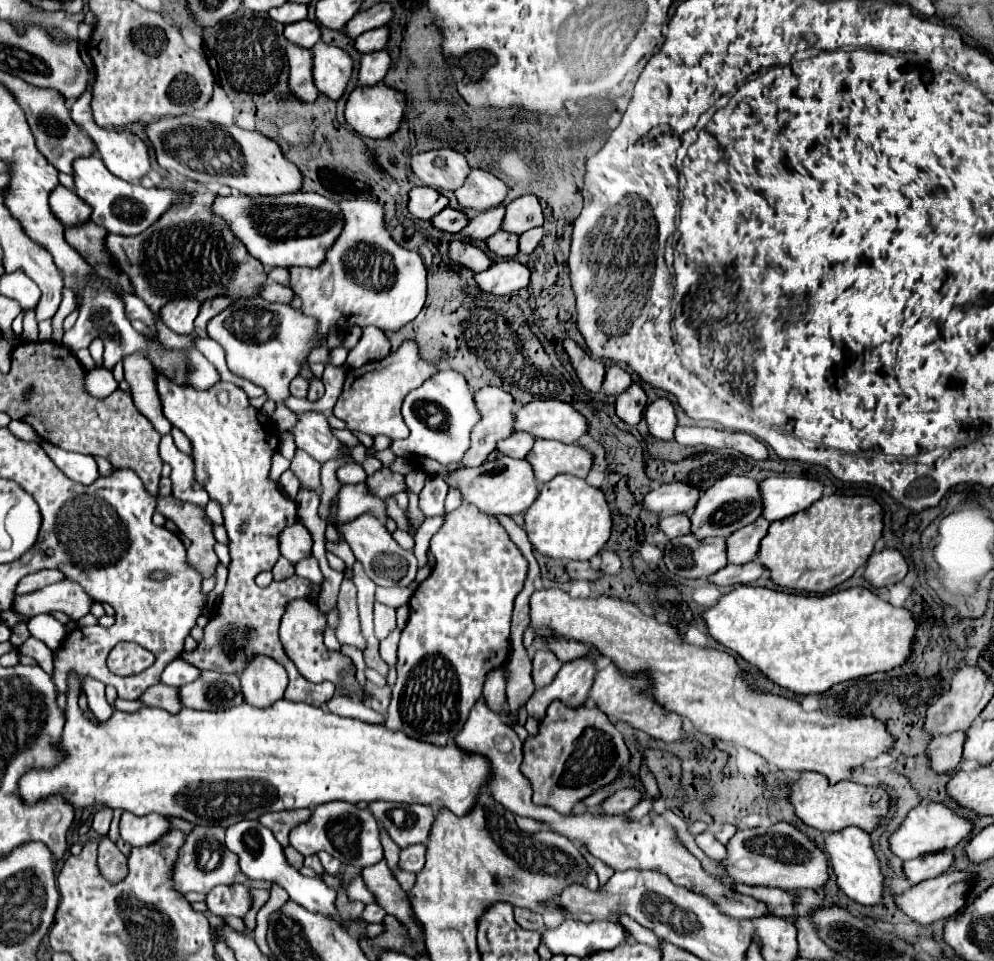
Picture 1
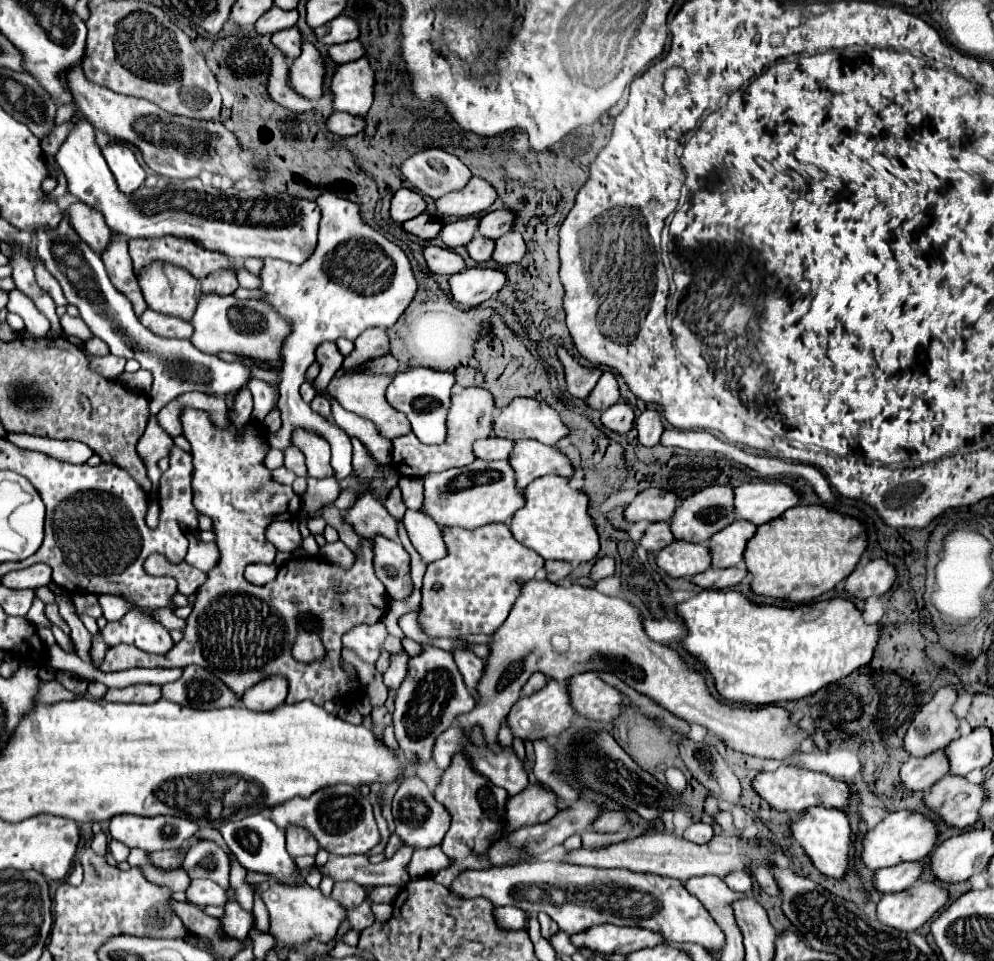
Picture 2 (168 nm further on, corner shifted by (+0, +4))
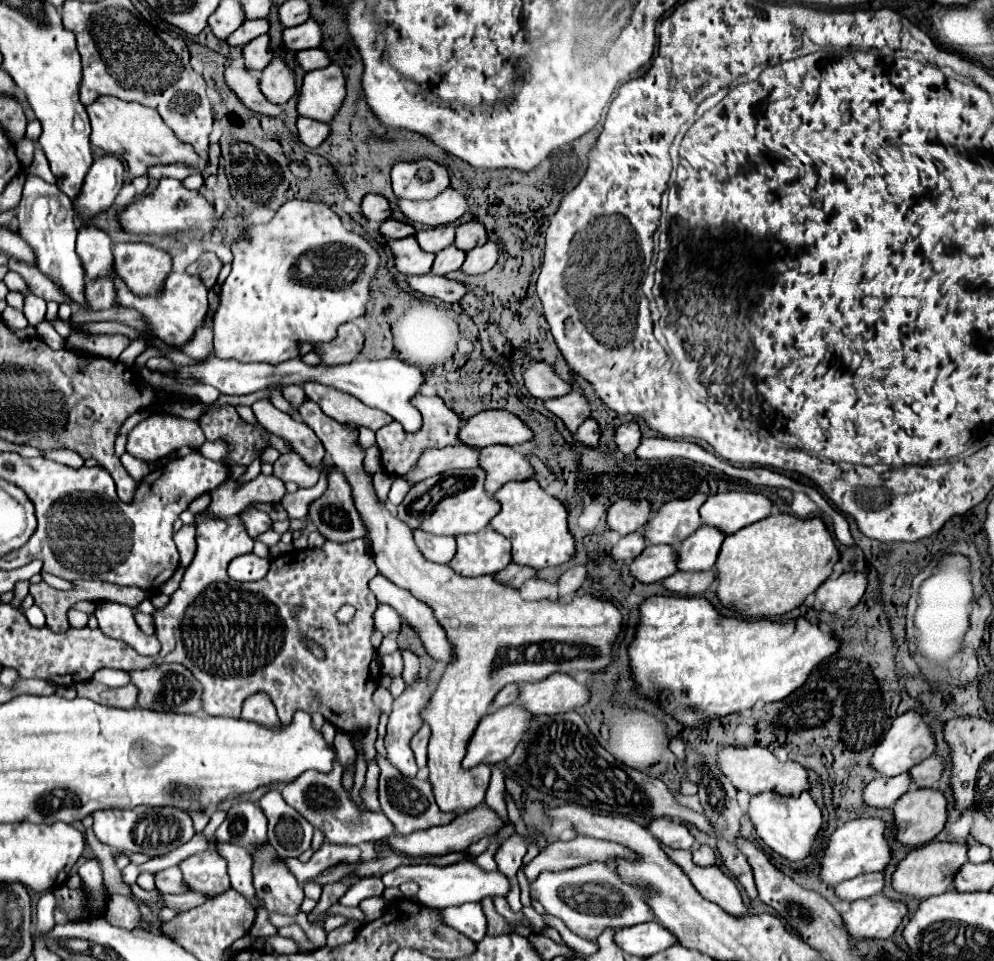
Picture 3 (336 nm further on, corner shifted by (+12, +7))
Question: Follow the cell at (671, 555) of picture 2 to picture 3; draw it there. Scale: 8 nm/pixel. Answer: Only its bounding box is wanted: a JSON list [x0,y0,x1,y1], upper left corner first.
[630,545,676,583]

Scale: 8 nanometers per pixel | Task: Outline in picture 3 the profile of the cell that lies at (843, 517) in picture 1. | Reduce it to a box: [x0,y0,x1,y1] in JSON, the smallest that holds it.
[716,513,838,617]

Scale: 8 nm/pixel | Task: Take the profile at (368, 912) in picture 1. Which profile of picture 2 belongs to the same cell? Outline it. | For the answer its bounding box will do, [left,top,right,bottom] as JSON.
[346,900,374,930]

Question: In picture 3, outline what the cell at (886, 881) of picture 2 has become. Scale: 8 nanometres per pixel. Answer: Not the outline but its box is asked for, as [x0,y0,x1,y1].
[834,871,884,903]

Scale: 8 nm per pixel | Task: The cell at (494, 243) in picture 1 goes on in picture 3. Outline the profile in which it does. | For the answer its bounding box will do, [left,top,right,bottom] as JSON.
[430,245,466,275]

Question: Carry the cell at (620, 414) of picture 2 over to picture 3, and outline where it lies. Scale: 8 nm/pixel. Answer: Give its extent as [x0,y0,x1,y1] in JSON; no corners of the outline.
[574,419,600,449]

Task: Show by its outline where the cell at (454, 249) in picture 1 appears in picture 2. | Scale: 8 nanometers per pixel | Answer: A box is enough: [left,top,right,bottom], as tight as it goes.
[424,246,466,276]

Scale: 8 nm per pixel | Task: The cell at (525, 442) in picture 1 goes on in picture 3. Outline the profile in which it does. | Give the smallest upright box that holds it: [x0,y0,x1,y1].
[404,443,480,485]

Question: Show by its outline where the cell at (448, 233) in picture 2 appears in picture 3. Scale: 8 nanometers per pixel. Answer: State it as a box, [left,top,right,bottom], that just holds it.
[416,225,454,253]

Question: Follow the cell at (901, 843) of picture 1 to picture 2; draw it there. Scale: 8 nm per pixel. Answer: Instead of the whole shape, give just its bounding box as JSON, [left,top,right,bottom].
[862,810,938,870]

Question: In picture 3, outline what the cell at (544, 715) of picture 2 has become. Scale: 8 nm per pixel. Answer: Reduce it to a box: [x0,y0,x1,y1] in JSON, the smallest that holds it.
[462,703,532,769]

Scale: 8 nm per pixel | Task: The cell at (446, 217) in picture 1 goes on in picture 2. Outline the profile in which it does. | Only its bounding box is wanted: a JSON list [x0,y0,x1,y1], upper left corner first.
[404,214,444,240]

